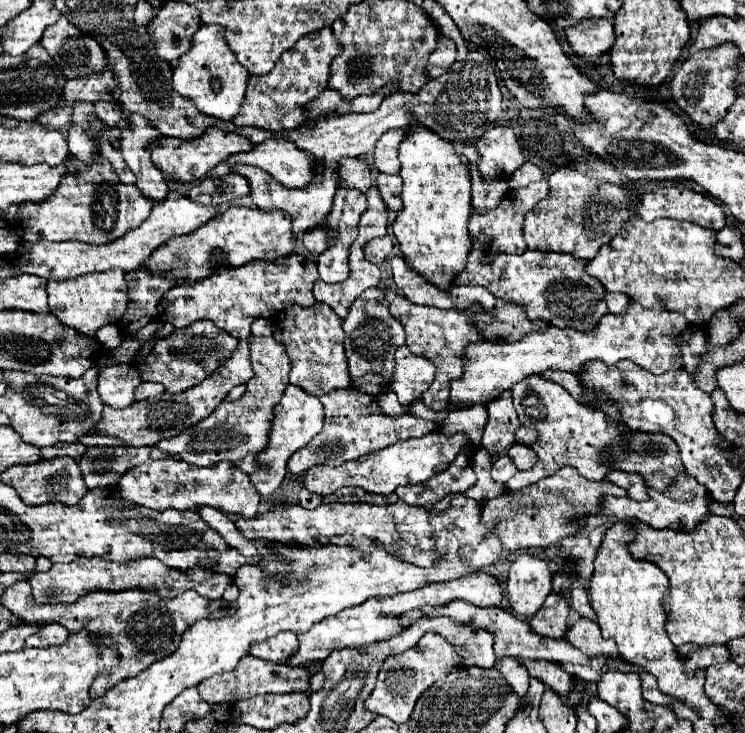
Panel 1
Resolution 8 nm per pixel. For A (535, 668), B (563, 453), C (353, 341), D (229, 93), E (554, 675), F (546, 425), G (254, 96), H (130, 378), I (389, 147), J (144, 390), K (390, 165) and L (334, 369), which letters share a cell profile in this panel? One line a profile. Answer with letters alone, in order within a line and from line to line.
A E
B F
C
D
G
H
I K
J
L

